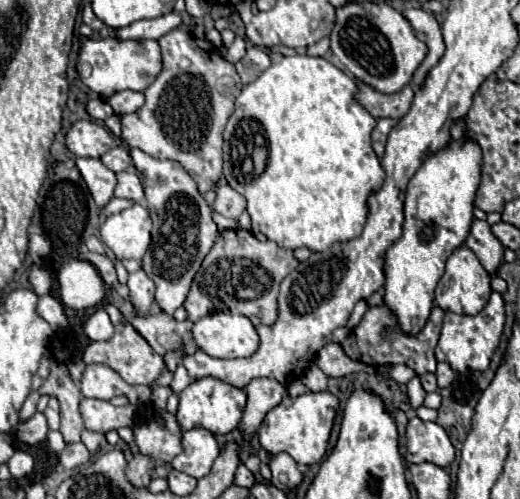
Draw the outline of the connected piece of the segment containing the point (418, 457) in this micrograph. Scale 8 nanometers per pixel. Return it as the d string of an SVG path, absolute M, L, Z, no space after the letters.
M418 417L406 425L406 461L408 463L434 463L448 467L454 461L454 445L438 423L426 423Z

